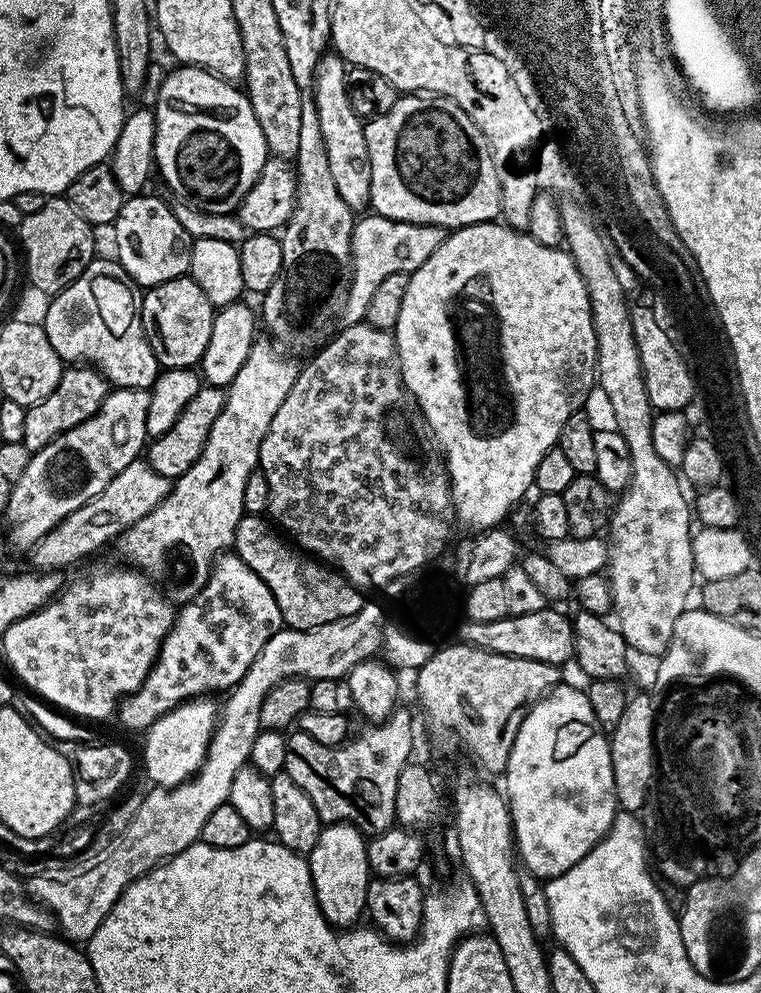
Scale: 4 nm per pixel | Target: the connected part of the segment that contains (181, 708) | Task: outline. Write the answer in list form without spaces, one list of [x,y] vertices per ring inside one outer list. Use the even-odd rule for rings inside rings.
[[[212,698],[185,700],[177,704],[174,710],[165,716],[159,716],[143,733],[144,768],[153,781],[153,785],[162,788],[177,788],[178,785],[192,779],[208,753],[208,744],[218,719],[218,704]]]

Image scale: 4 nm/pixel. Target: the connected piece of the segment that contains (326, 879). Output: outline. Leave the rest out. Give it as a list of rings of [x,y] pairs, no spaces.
[[[352,824],[321,827],[318,842],[314,842],[314,850],[307,853],[306,859],[316,901],[329,924],[337,930],[359,925],[366,912],[366,890],[370,879],[365,833]]]

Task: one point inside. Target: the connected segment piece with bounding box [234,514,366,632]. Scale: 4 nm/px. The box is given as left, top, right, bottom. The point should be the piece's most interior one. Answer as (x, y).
(309, 593)

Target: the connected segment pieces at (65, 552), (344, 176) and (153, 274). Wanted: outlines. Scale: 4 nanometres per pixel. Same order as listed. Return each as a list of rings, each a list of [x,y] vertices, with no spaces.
[[[147,459],[130,462],[130,466],[119,472],[98,498],[68,515],[54,531],[40,540],[31,553],[33,565],[43,571],[59,571],[94,555],[99,548],[106,547],[111,540],[113,543],[126,529],[134,526],[134,522],[146,518],[146,514],[153,512],[168,497],[169,491],[170,482],[153,470]]]
[[[326,54],[320,59],[320,68],[316,72],[314,95],[318,110],[318,122],[322,125],[322,139],[326,142],[326,155],[330,162],[330,171],[334,177],[338,195],[342,197],[342,202],[346,202],[346,206],[350,206],[353,214],[363,213],[372,202],[370,198],[370,150],[366,150],[365,121],[361,120],[358,114],[354,114],[354,110],[350,106],[348,68],[343,58],[335,54]]]
[[[129,195],[114,225],[115,259],[124,267],[126,274],[130,274],[134,283],[144,290],[185,275],[190,266],[193,241],[182,222],[178,222],[178,218],[172,213],[169,201],[148,195]]]

